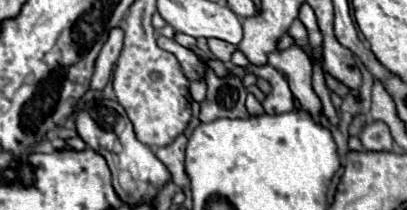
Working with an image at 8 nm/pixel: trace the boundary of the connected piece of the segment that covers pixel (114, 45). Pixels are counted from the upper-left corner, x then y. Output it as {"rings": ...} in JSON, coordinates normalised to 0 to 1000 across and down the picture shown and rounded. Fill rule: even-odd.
{"rings":[[[280,129],[231,300],[231,357],[226,357],[226,395],[221,414],[226,424],[256,424],[270,357],[275,357],[275,319],[300,243],[300,195],[305,195],[305,148],[300,129]]]}

